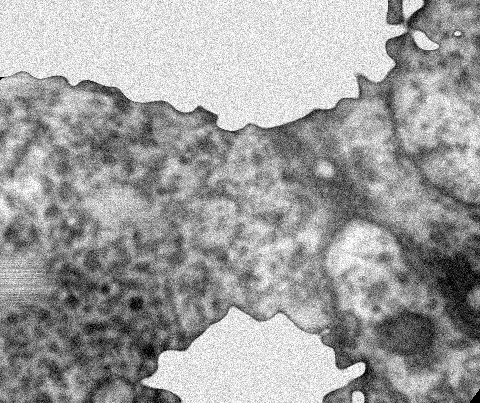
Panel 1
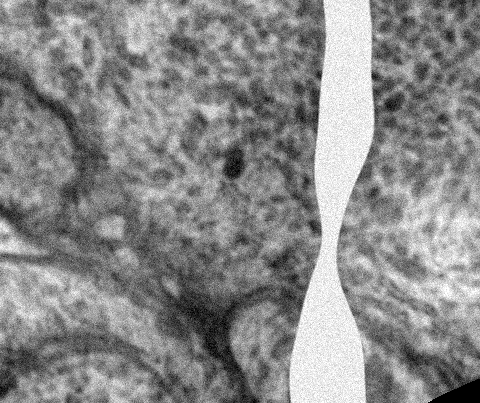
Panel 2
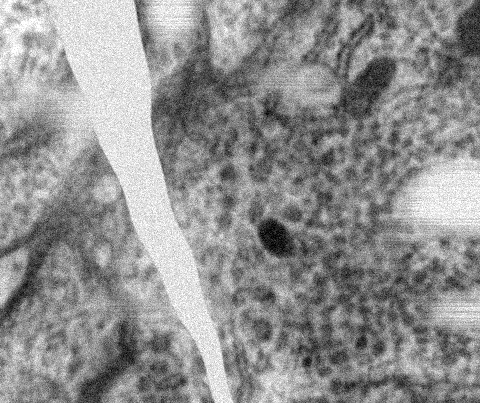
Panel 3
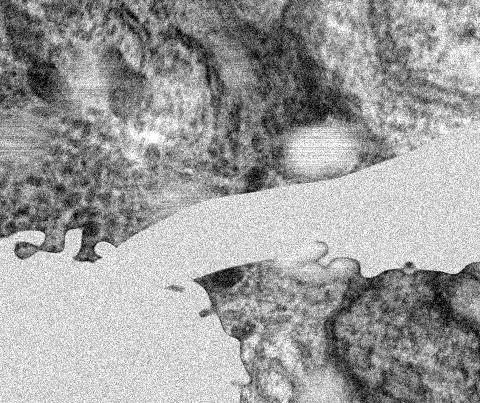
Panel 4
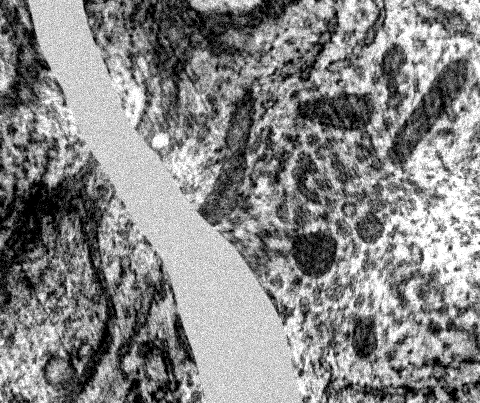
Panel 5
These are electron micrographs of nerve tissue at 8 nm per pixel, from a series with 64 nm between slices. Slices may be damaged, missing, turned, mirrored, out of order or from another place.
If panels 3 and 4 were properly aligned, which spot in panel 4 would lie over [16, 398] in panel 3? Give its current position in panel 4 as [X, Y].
[426, 396]

